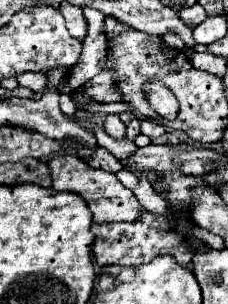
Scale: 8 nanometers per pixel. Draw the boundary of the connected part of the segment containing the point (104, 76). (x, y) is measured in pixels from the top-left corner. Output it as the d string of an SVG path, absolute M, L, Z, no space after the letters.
M100 71L94 79L84 83L84 93L88 93L96 103L120 101L120 93L112 81L112 71Z

